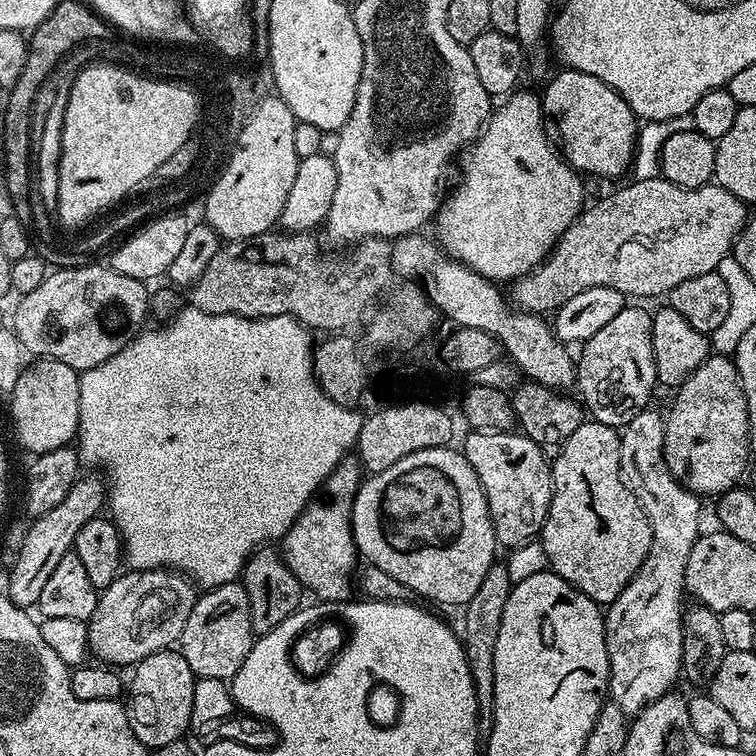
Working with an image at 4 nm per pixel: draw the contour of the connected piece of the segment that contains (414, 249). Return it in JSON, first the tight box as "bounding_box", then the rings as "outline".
{"bounding_box":[391,232,576,390],"outline":[[[411,232],[405,236],[395,237],[391,241],[392,246],[392,271],[397,277],[400,276],[424,276],[423,287],[429,293],[444,292],[452,284],[452,293],[449,296],[444,296],[438,303],[438,312],[441,317],[449,316],[453,321],[453,325],[461,328],[473,328],[474,330],[486,330],[490,335],[495,336],[500,341],[501,349],[525,372],[527,379],[533,384],[541,384],[547,388],[557,390],[571,389],[576,382],[576,360],[570,353],[569,345],[556,337],[553,325],[548,324],[543,315],[534,312],[522,312],[517,310],[504,296],[499,292],[497,285],[493,281],[485,279],[477,272],[473,272],[471,268],[466,268],[461,264],[453,262],[445,257],[443,251],[431,239],[430,241],[420,232]]]}

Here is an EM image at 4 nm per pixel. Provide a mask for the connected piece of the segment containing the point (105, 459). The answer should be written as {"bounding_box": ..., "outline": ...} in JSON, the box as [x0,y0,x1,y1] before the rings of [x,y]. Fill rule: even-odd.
{"bounding_box":[78,306,364,590],"outline":[[[191,306],[177,311],[172,324],[169,328],[160,328],[157,332],[141,331],[140,335],[133,338],[132,341],[122,350],[118,350],[118,354],[114,354],[114,358],[110,358],[106,362],[102,362],[98,366],[94,366],[90,370],[79,373],[80,378],[80,424],[78,433],[78,455],[81,465],[90,467],[92,470],[99,470],[106,477],[106,508],[110,513],[110,519],[115,524],[116,529],[120,532],[122,541],[122,556],[126,561],[127,567],[132,570],[143,570],[145,568],[166,568],[175,570],[177,573],[183,574],[189,580],[195,582],[201,589],[207,590],[217,588],[223,584],[231,584],[241,579],[244,571],[244,564],[252,557],[253,552],[271,545],[273,542],[279,541],[290,530],[290,526],[294,526],[294,522],[298,518],[298,514],[302,514],[302,510],[307,504],[311,504],[316,492],[325,487],[328,483],[328,477],[340,465],[340,461],[345,459],[344,452],[355,445],[358,434],[364,425],[364,416],[356,413],[356,410],[347,408],[346,406],[338,406],[338,402],[334,402],[321,390],[316,381],[316,377],[312,374],[312,353],[314,351],[313,333],[305,328],[299,320],[293,316],[271,316],[270,318],[262,318],[255,320],[254,318],[246,318],[245,316],[235,316],[234,314],[206,314],[202,310]]]}

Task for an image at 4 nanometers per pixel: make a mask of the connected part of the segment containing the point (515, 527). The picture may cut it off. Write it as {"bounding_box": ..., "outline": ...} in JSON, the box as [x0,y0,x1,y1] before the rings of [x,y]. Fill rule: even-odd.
{"bounding_box":[462,431,552,550],"outline":[[[469,431],[462,451],[486,494],[496,543],[511,550],[535,540],[544,529],[552,501],[552,465],[543,450],[519,431]]]}

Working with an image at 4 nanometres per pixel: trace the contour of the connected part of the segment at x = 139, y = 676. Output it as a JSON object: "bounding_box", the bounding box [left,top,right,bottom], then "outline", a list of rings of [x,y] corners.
{"bounding_box":[126,650,198,750],"outline":[[[165,650],[142,658],[142,662],[135,665],[131,672],[132,680],[130,676],[130,683],[126,688],[126,707],[130,718],[130,730],[134,730],[134,738],[138,738],[138,742],[142,742],[150,750],[181,739],[188,732],[190,706],[194,706],[194,686],[198,679],[190,670],[190,662],[182,658],[179,650]]]}

